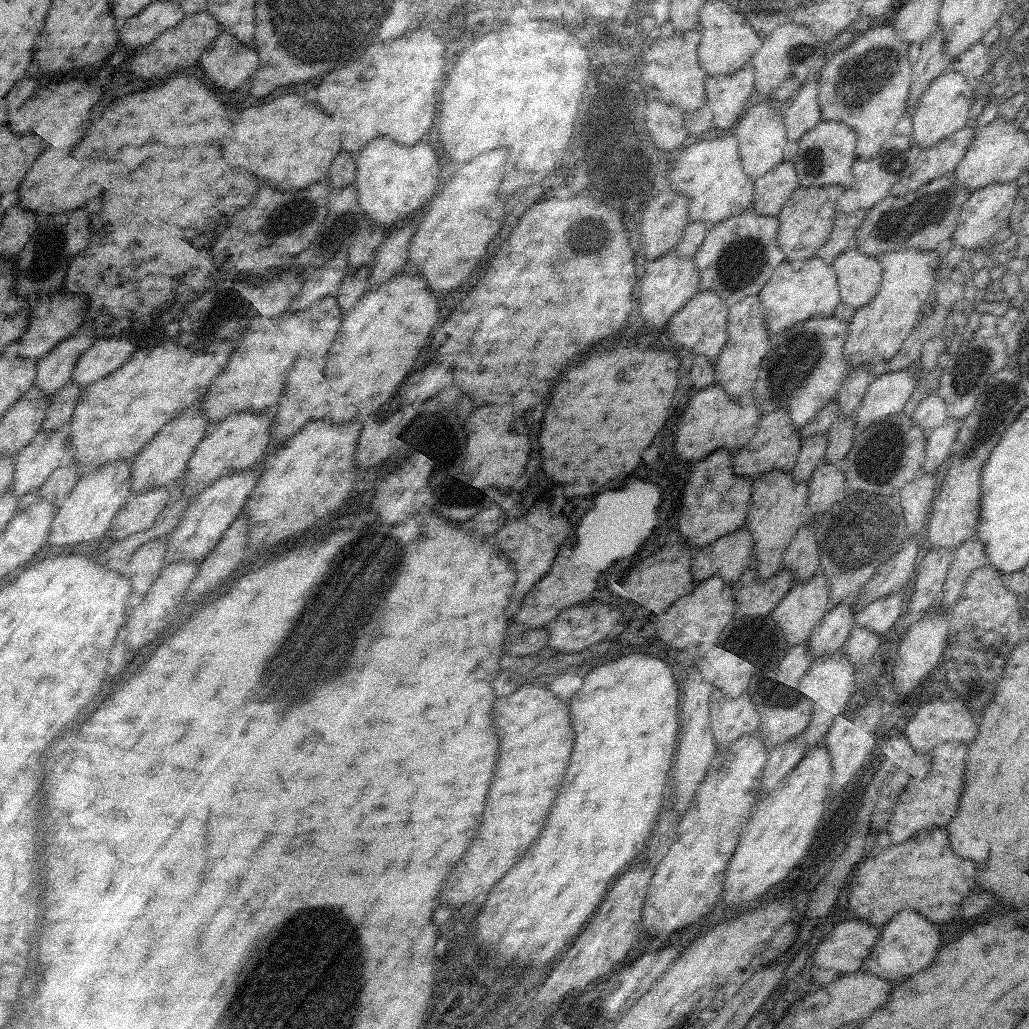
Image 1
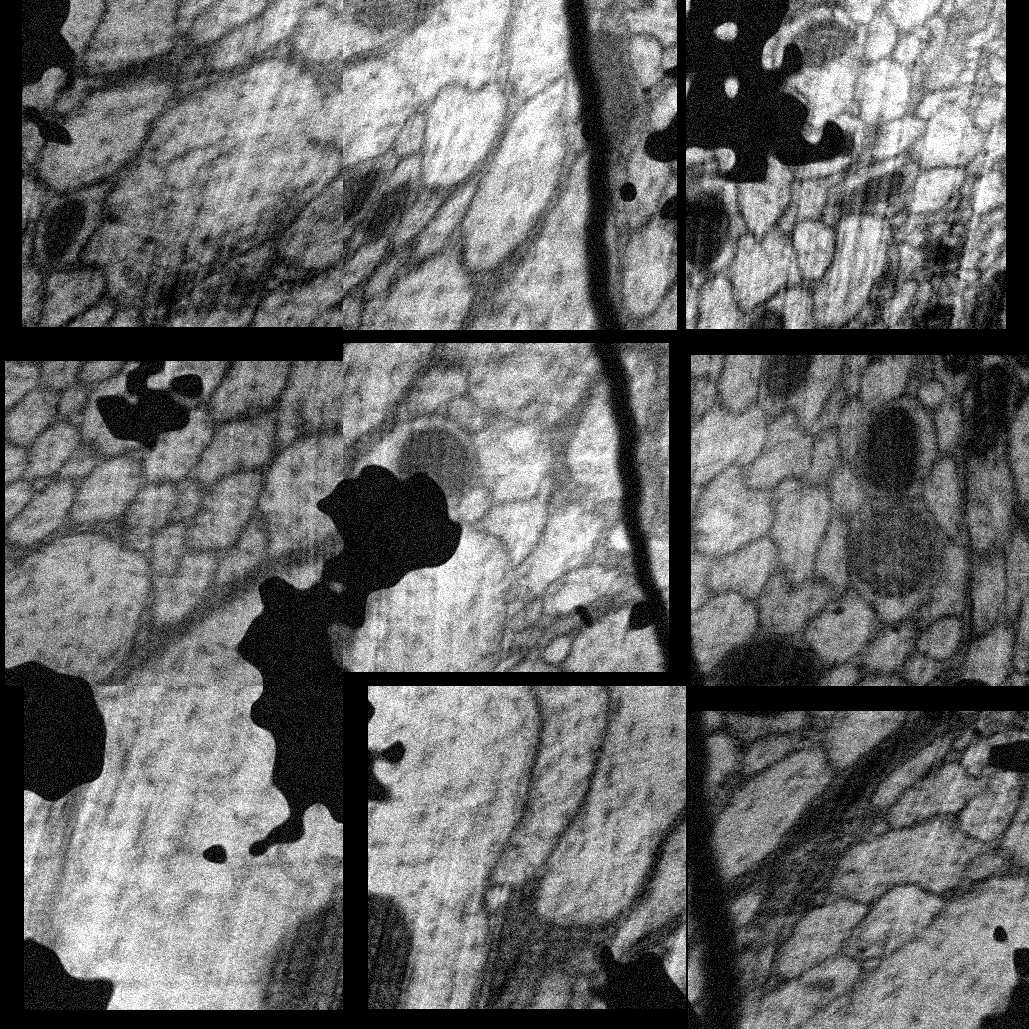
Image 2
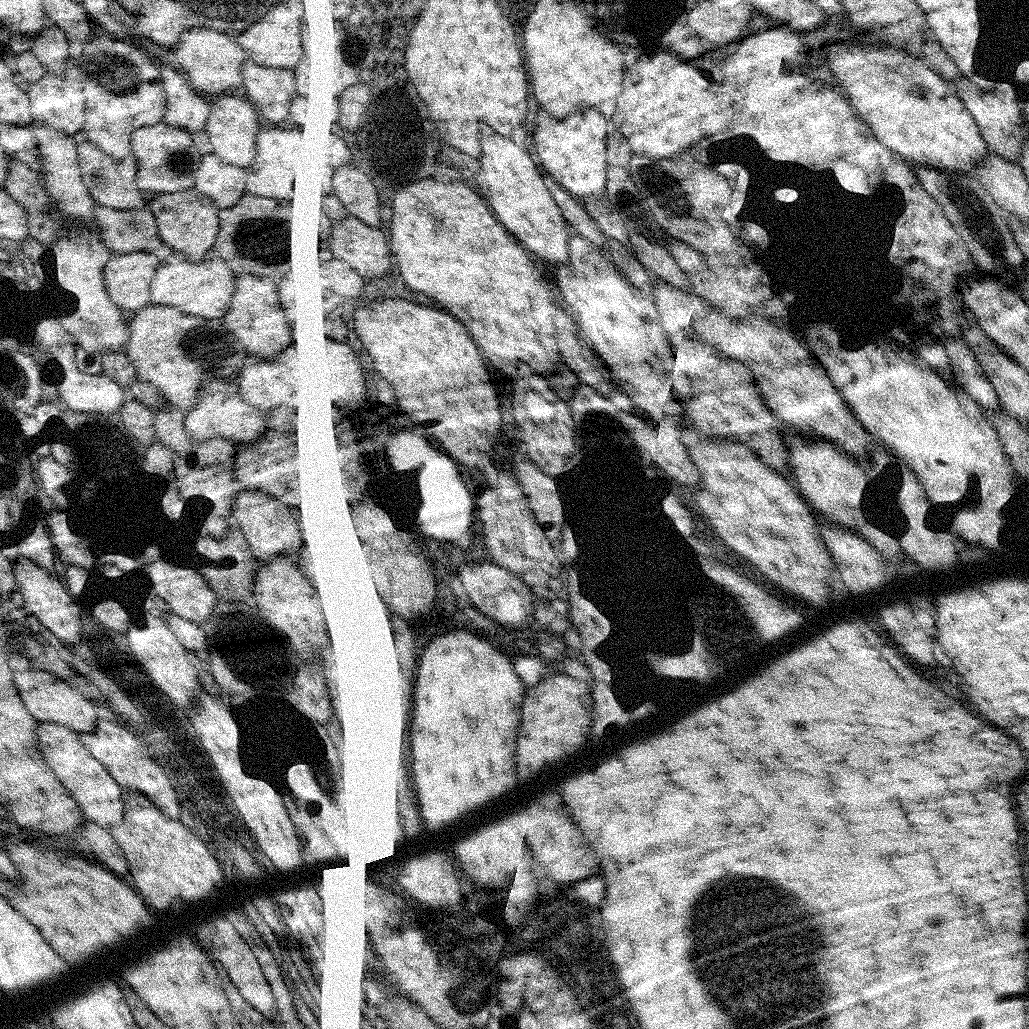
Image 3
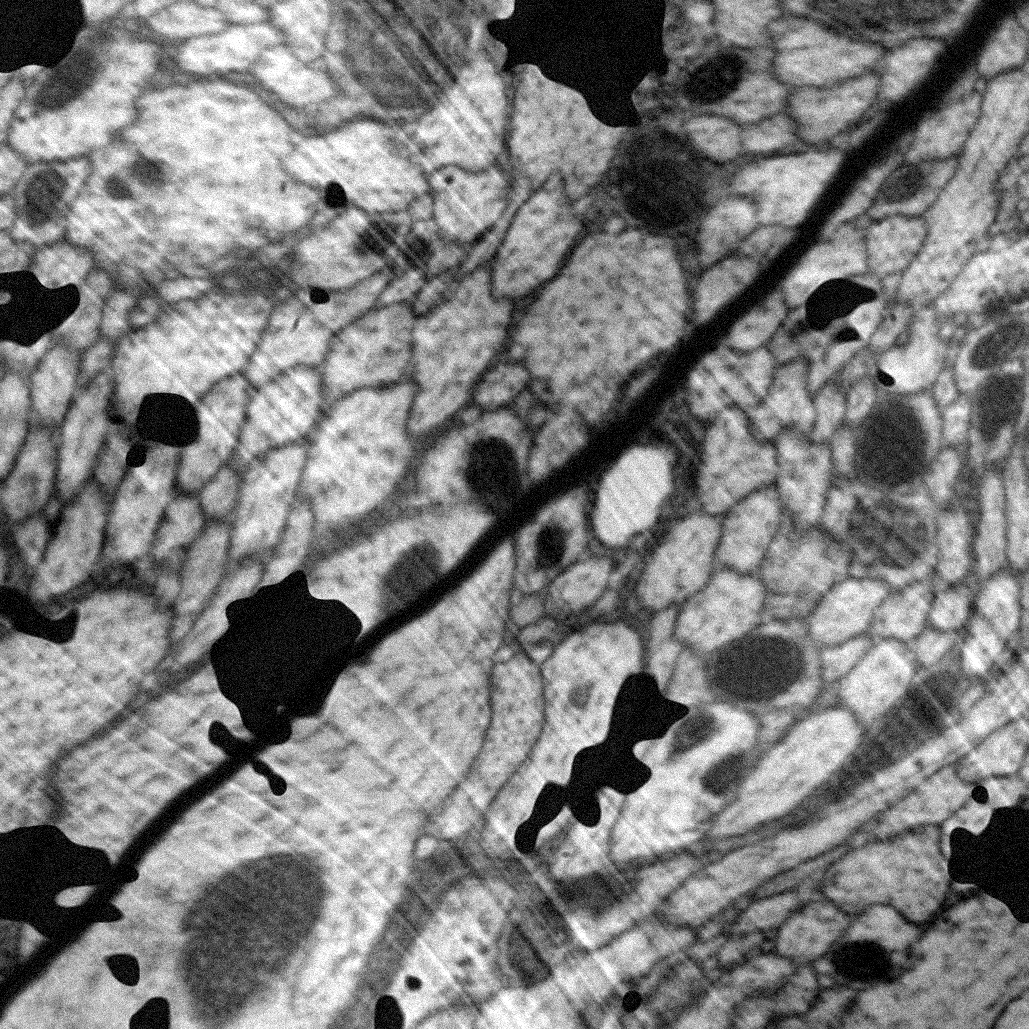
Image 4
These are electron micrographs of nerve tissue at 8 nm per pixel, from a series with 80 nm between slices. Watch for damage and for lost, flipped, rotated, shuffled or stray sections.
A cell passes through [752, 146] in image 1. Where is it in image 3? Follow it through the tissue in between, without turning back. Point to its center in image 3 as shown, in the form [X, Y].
[230, 124]

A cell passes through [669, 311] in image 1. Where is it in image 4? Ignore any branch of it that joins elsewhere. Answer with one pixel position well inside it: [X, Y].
[730, 286]

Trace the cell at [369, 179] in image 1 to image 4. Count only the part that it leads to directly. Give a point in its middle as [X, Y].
[466, 205]

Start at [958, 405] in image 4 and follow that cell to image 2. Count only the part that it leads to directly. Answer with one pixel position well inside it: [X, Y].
[948, 423]

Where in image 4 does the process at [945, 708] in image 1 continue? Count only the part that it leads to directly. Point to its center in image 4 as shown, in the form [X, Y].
[1002, 753]

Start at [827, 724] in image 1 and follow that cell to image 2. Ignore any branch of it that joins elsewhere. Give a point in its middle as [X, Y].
[840, 678]

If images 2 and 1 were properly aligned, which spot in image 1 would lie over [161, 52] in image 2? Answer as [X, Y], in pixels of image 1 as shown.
[107, 44]

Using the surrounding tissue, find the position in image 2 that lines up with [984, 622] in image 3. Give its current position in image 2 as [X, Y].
[110, 563]

